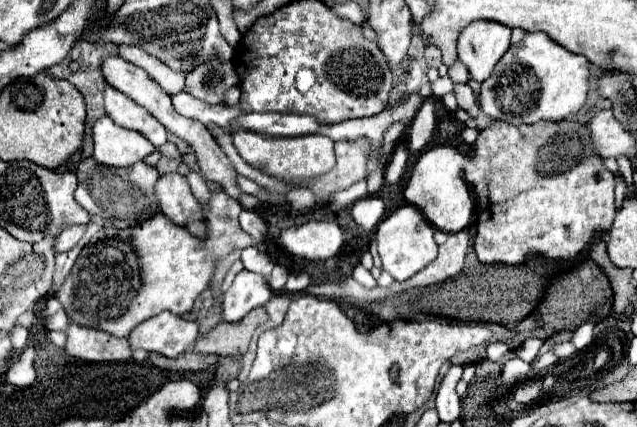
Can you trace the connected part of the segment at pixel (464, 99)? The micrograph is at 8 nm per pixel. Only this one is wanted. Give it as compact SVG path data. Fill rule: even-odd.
M455 83L455 85L453 85L453 93L455 93L455 97L457 97L459 107L465 109L465 111L469 111L473 117L477 117L477 113L479 113L479 103L477 103L477 97L473 95L471 87L465 85L465 83Z

